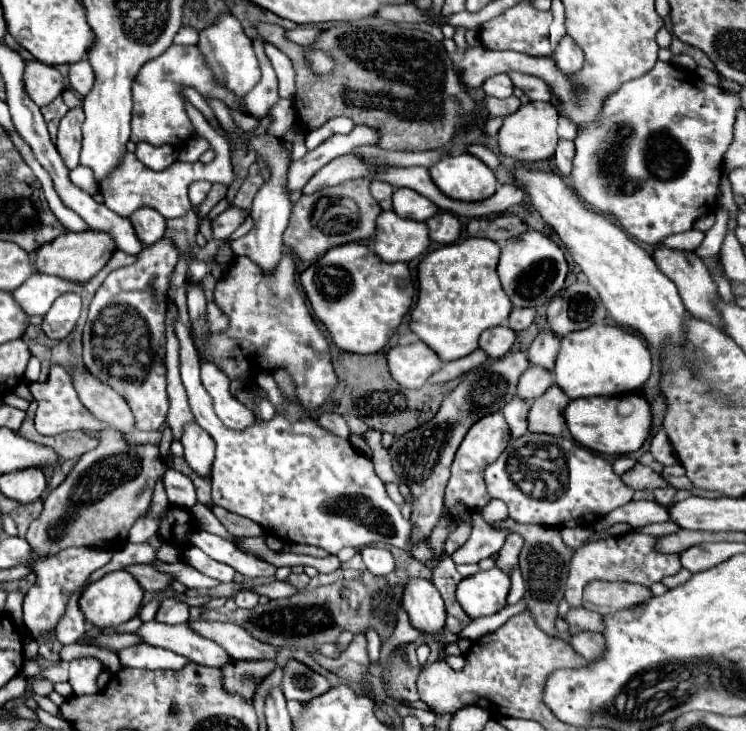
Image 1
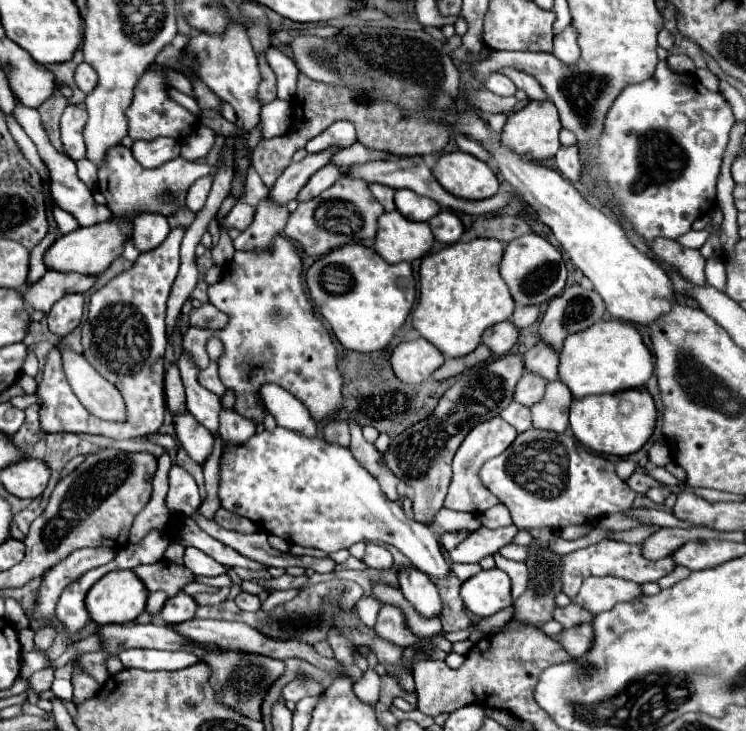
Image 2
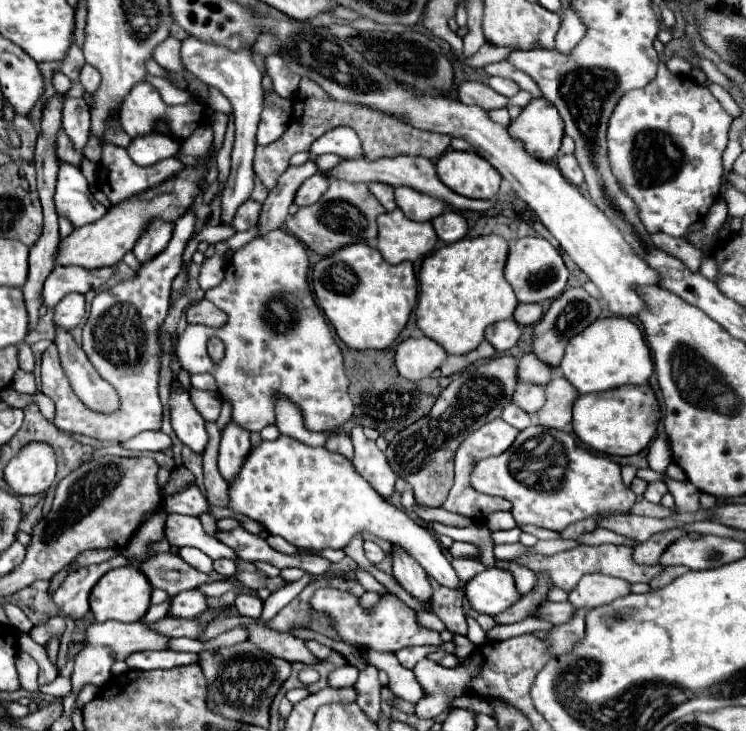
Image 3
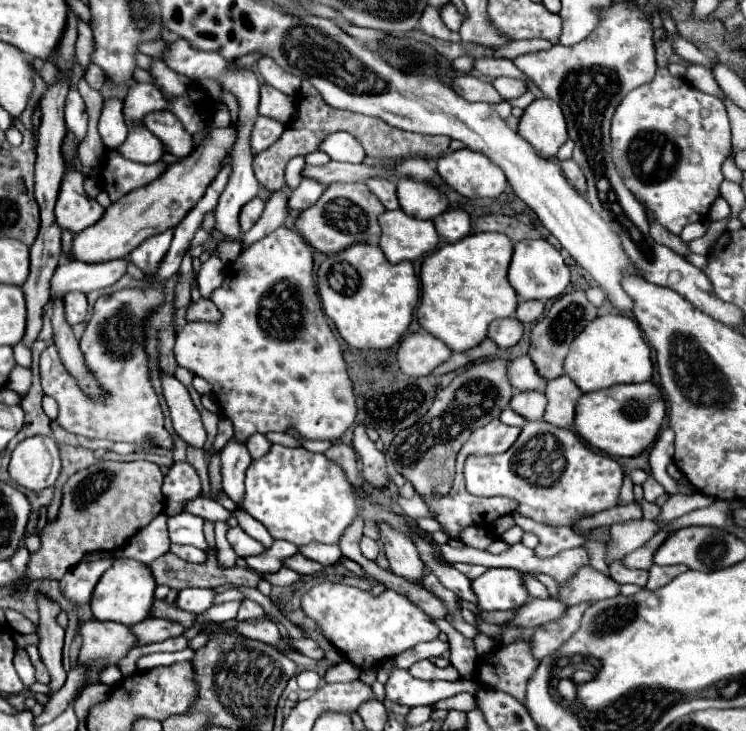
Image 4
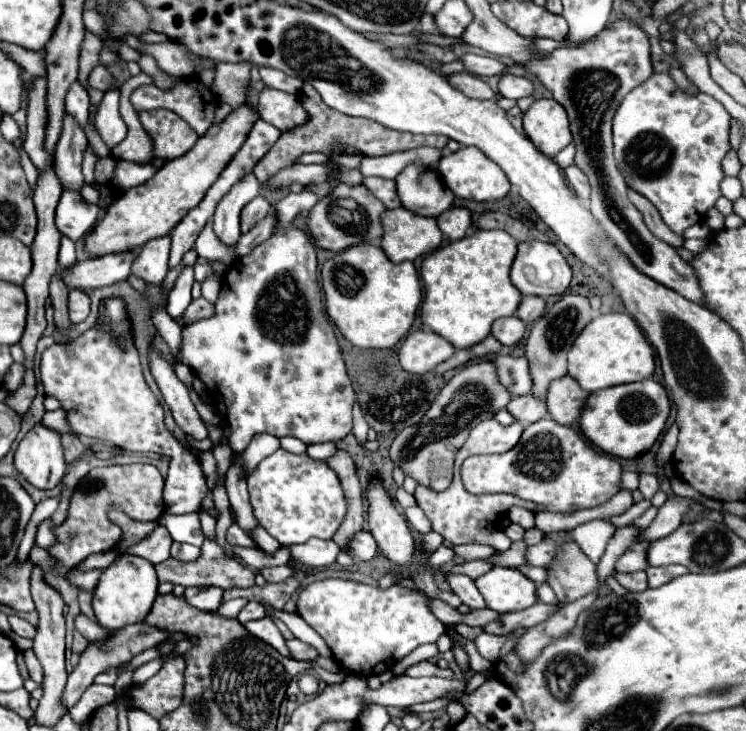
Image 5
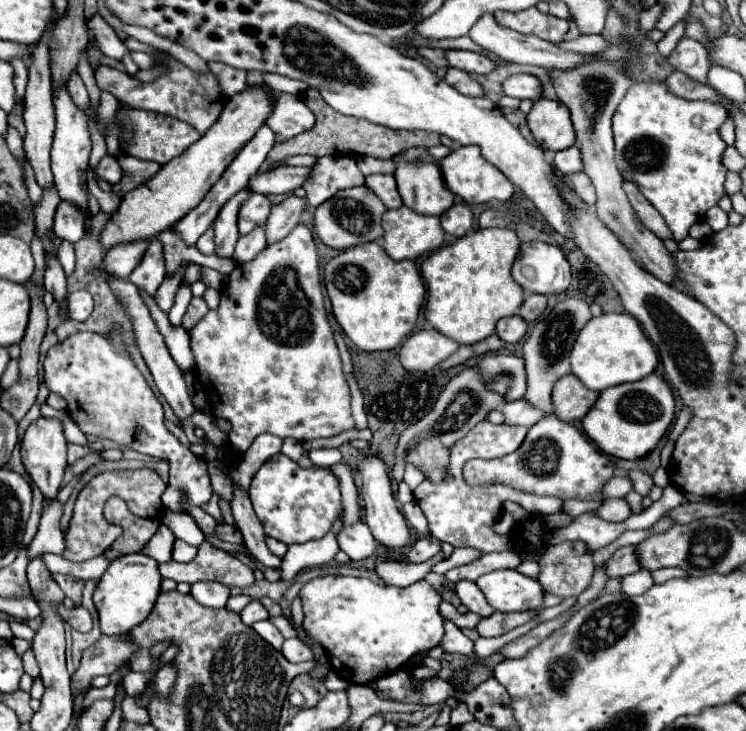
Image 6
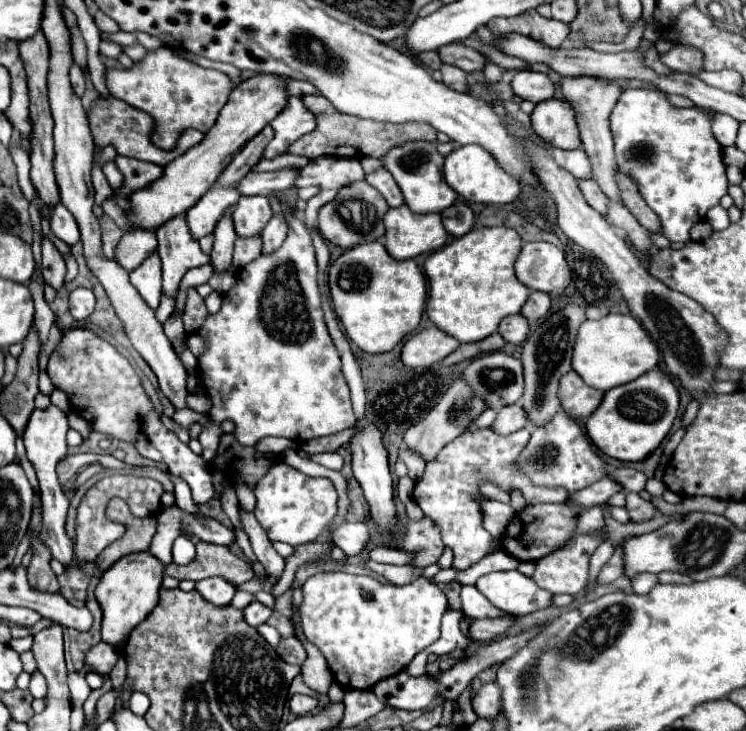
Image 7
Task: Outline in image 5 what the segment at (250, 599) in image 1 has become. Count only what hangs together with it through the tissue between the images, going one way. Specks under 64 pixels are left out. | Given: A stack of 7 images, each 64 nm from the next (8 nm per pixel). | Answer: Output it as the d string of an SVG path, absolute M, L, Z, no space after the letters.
M248 602L248 604L240 610L238 620L240 620L242 624L246 624L246 622L250 622L250 620L258 620L258 618L264 618L264 616L266 616L266 608L264 608L260 602Z

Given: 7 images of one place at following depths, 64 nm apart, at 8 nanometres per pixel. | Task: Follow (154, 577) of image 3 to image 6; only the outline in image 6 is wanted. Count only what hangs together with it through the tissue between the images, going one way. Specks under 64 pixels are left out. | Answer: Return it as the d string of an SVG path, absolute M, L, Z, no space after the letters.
M210 542L200 544L198 556L188 562L164 562L160 564L162 578L172 578L176 582L198 582L198 580L218 580L222 584L232 586L250 586L254 582L252 568L242 564L236 556L224 552L222 548L212 546Z

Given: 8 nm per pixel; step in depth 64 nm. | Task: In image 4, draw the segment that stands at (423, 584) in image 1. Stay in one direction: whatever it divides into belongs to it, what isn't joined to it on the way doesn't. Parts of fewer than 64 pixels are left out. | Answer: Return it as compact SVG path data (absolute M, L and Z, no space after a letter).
M376 524L380 532L380 540L384 544L386 558L390 562L390 570L406 580L420 582L424 576L424 562L420 560L416 546L404 532L396 532L396 528L388 528L388 524Z

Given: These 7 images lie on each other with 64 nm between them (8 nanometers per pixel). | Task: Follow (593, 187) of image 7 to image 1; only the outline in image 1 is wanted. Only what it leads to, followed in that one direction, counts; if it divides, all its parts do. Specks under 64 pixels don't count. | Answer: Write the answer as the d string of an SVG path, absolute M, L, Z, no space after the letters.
M560 140L554 158L556 158L556 166L558 166L560 174L562 176L570 176L570 172L572 172L572 160L574 160L574 142Z

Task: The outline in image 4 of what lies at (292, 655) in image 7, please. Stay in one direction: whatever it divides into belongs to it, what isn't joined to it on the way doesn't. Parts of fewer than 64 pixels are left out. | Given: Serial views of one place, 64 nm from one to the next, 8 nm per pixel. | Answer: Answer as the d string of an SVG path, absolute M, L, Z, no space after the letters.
M300 638L300 640L290 640L290 644L304 656L308 658L314 658L314 660L322 660L324 658L324 652L322 648L314 642L314 640L306 640L306 638Z

